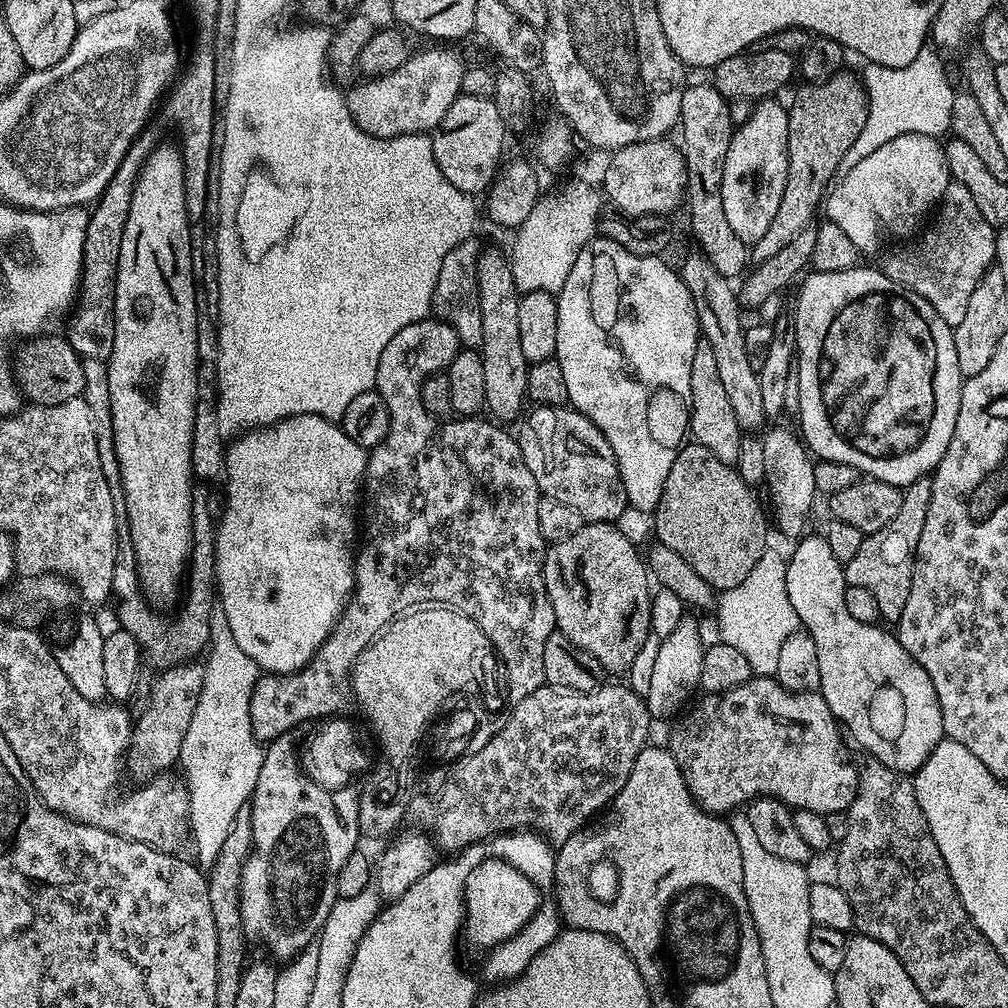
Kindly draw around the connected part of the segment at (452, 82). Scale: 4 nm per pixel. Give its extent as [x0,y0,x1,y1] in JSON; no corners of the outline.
[346,46,466,138]

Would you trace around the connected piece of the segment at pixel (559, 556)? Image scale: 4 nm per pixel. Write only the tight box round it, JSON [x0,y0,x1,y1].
[544,522,652,673]

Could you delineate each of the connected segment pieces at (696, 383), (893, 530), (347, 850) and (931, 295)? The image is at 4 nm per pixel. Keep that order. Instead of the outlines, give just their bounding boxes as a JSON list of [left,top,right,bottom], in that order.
[[690,338,742,465],[844,475,931,622],[240,731,361,958],[882,182,997,330]]

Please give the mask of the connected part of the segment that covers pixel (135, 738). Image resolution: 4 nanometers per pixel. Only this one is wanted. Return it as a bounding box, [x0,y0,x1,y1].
[126,662,204,776]

